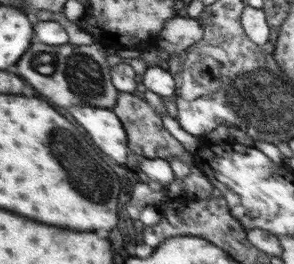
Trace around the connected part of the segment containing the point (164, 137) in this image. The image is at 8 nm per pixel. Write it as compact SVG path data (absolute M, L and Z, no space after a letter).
M120 92L117 106L112 108L125 125L126 132L129 133L129 147L139 158L163 158L170 160L170 157L182 157L187 163L195 165L197 156L190 153L172 134L170 130L164 128L162 118L156 108L146 99L139 98L131 93Z

